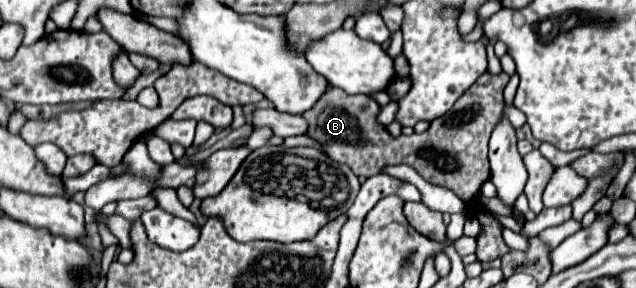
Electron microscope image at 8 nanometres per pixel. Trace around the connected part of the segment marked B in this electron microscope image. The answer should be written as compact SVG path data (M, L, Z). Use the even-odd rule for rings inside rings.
M483 73L481 79L475 81L461 95L461 99L457 99L449 113L437 117L425 133L413 133L409 137L393 137L387 127L377 121L381 107L369 95L347 95L345 91L331 87L303 115L303 119L309 123L307 137L315 139L323 153L327 153L331 159L347 163L353 173L357 173L357 177L371 177L381 173L387 165L405 163L413 167L423 179L455 191L467 205L471 205L469 209L475 209L479 189L489 179L489 135L501 121L501 107L505 105L503 89L507 81L507 73ZM463 135L469 141L463 143Z

